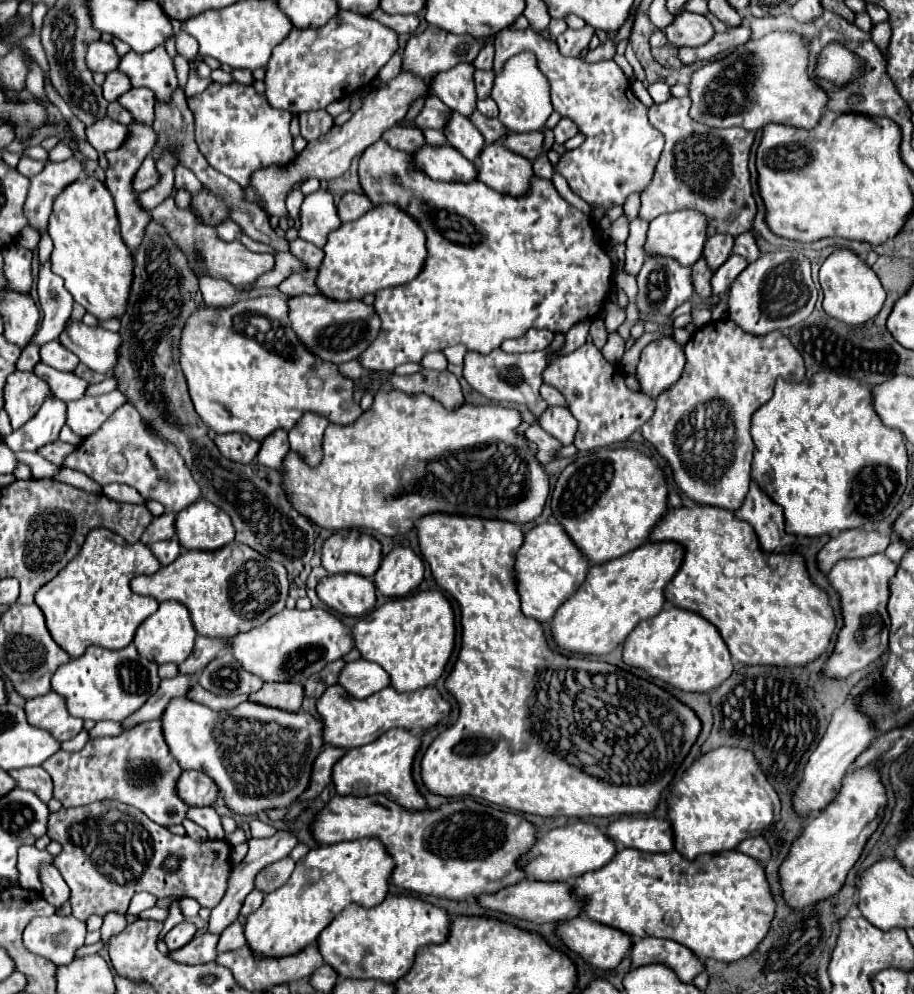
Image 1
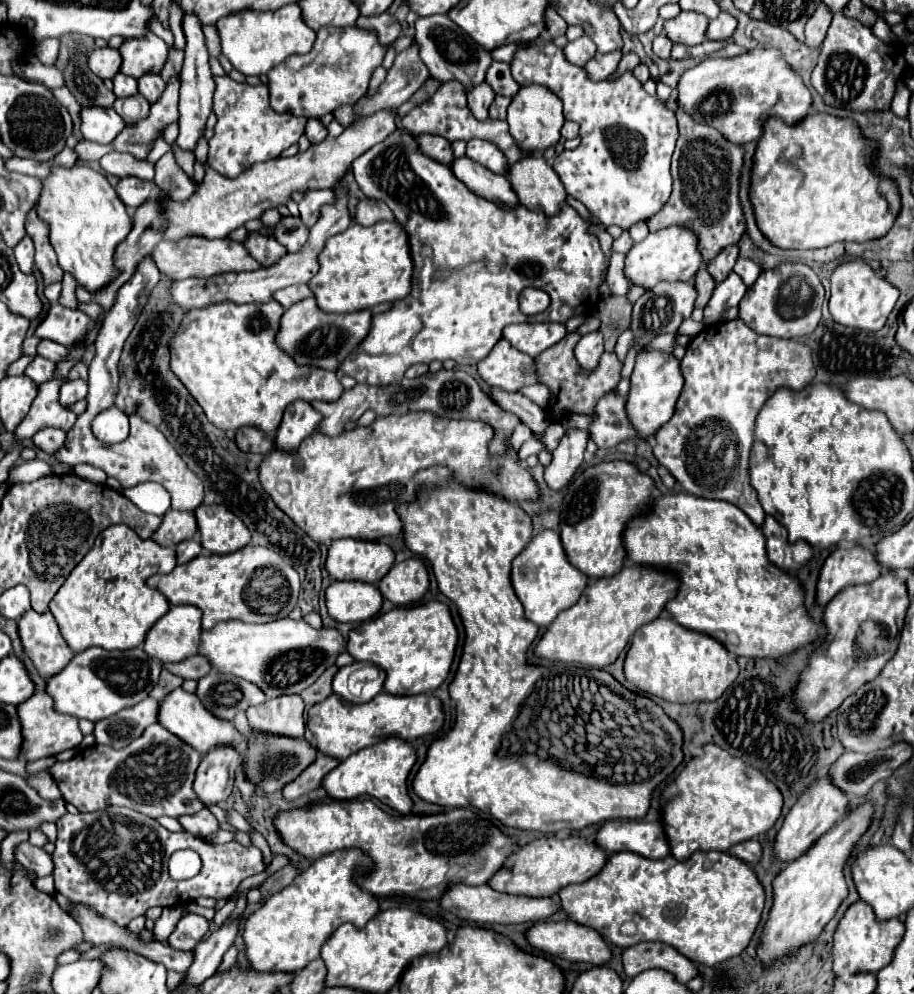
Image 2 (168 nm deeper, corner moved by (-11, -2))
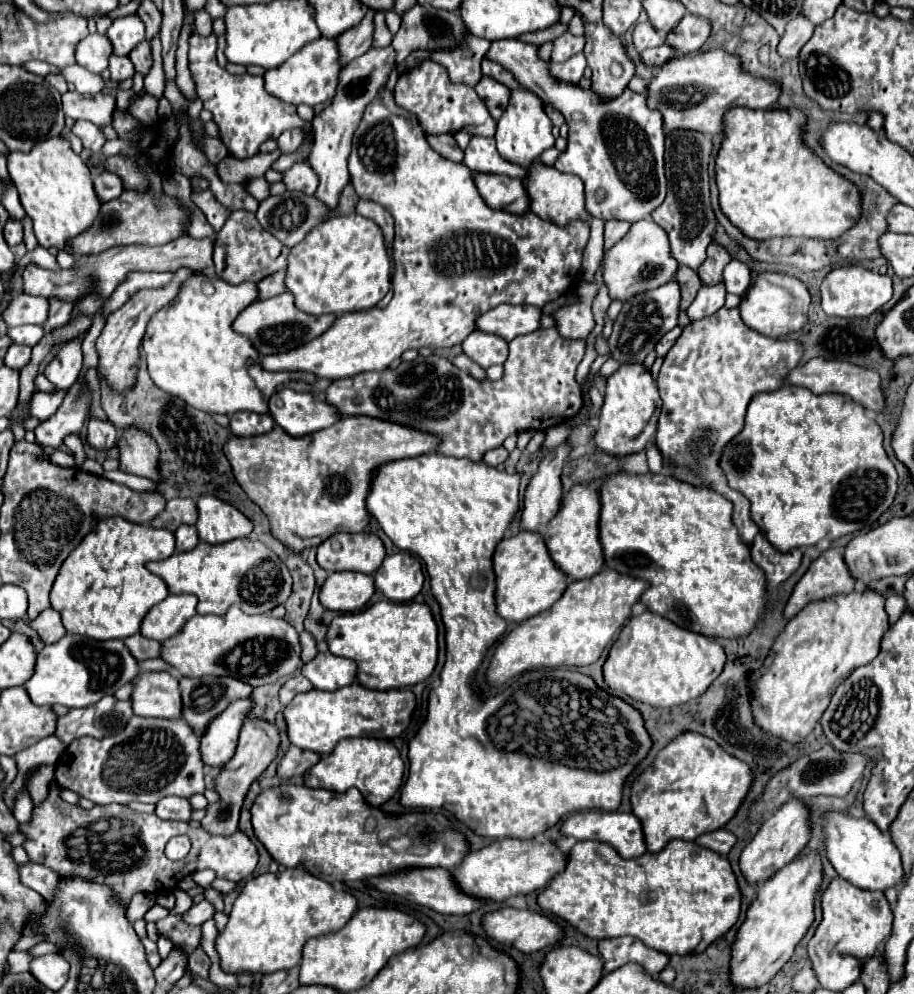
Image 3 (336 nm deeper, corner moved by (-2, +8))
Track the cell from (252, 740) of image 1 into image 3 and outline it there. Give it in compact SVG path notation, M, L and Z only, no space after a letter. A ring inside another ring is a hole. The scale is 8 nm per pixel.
M147 671L137 673L137 679L131 681L133 693L133 713L141 717L161 717L161 719L179 719L181 717L181 691L177 679L167 671Z

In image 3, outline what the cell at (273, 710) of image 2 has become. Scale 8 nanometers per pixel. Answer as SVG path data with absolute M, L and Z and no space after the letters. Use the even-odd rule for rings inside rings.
M251 717L245 721L235 755L225 763L225 767L221 767L221 773L215 779L215 791L219 793L219 803L209 803L205 807L205 817L199 821L205 831L209 831L211 835L233 835L237 831L239 809L243 805L245 793L249 785L277 757L277 747L279 747L279 731L275 725L265 723L265 721L253 721Z

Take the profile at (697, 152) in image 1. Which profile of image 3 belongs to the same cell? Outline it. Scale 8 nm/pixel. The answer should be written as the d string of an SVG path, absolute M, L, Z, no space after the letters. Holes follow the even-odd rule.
M671 131L665 137L665 175L667 175L667 199L653 211L653 221L667 233L669 245L673 251L673 259L677 259L679 265L699 269L699 265L705 261L705 249L713 241L715 233L715 213L709 203L709 175L707 175L707 161L711 155L711 139L697 131Z

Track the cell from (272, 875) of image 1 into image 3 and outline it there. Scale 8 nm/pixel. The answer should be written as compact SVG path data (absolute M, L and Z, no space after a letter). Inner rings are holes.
M199 946L188 958L189 968L192 972L202 978L208 978L211 960Z

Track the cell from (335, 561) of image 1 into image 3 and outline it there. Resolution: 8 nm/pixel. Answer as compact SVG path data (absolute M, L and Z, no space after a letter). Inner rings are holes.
M335 533L325 543L317 547L317 563L327 571L359 571L365 575L373 575L385 559L383 541L373 533Z

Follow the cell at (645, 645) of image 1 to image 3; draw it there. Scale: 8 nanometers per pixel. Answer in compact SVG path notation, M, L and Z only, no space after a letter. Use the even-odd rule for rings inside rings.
M645 611L627 621L609 649L603 679L609 689L621 691L635 701L651 707L673 707L705 693L723 671L723 665L725 651L715 639L685 631L661 615Z

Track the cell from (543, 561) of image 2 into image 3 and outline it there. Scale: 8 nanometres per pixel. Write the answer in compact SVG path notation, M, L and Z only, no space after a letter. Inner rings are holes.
M521 531L513 537L501 539L501 543L495 547L493 571L497 615L501 615L507 623L521 623L549 609L563 595L569 583L569 579L553 565L551 557L547 555L543 537L539 533L529 531Z

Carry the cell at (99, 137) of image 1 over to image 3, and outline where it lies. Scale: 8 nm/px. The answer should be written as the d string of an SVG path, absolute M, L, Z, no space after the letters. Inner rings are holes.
M67 91L63 95L63 111L71 119L85 119L95 125L109 125L115 111L115 97L97 93L81 95L77 91Z

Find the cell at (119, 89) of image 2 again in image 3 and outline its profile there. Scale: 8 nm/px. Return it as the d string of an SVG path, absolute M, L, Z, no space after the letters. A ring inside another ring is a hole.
M117 55L109 57L109 71L111 71L111 79L113 81L131 79L133 73L135 73L131 59L129 57L117 57Z

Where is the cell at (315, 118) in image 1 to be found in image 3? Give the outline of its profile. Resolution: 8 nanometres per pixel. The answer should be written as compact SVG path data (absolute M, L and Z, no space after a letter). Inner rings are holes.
M291 129L291 131L285 131L277 137L277 145L279 145L279 151L283 155L289 155L289 153L295 153L301 145L301 139L303 139L303 133L301 129Z

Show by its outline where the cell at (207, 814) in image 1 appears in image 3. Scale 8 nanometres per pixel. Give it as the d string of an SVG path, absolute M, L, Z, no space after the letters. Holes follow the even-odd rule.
M165 797L155 805L155 813L161 819L177 819L187 823L191 817L191 805L187 799L181 797Z

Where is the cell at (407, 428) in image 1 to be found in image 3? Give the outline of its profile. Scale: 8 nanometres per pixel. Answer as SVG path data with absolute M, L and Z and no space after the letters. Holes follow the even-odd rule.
M345 417L335 425L303 435L291 437L281 427L275 427L269 433L257 437L229 437L225 443L225 457L231 463L233 477L241 489L261 507L271 525L271 535L279 539L293 553L301 553L303 541L307 539L311 545L319 545L329 539L333 533L361 533L369 523L369 513L365 507L365 497L371 485L371 475L383 463L417 457L423 453L431 453L437 447L437 437L429 433L421 433L391 421L381 421L373 417Z

